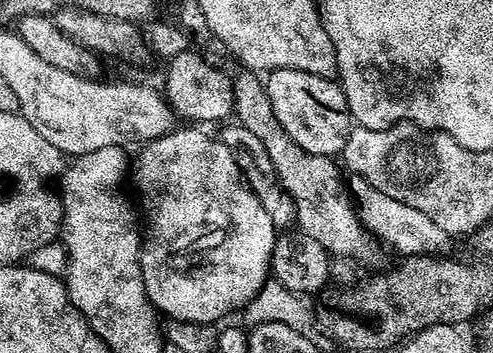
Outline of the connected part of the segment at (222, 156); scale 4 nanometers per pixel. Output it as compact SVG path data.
M177 127L141 147L144 149L136 160L136 180L148 203L148 224L146 220L146 235L140 245L140 273L144 293L169 321L216 326L223 316L239 308L247 309L269 279L278 229L248 187L232 152L220 138L207 136L196 128L199 127Z

